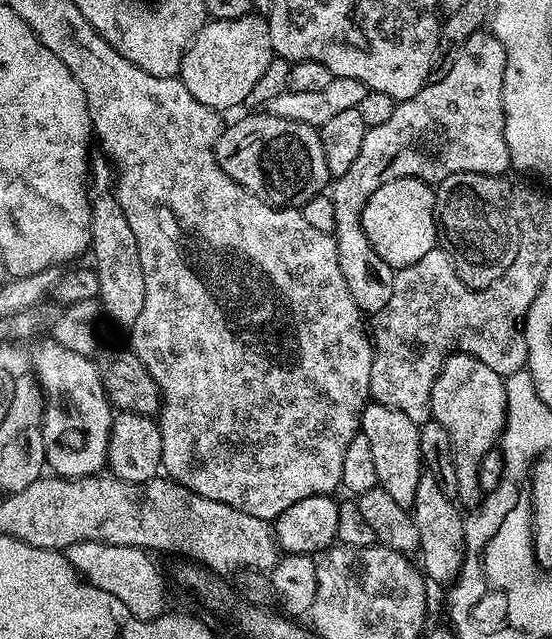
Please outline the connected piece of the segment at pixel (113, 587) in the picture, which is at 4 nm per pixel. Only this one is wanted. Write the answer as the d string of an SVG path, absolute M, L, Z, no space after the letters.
M77 541L77 545L67 547L65 554L75 571L97 589L113 593L113 597L117 597L117 601L121 601L121 605L125 605L125 609L133 613L133 617L150 623L152 619L164 614L163 601L167 597L167 587L163 584L163 575L159 572L158 565L151 560L154 558L144 548Z

